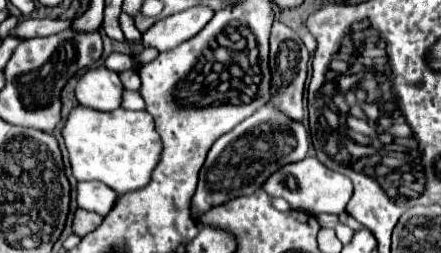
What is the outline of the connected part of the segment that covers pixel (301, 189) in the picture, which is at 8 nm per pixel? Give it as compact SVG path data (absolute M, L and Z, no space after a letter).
M304 158L302 162L294 162L290 166L284 166L278 172L274 172L266 180L266 186L262 186L262 190L266 190L272 198L276 198L276 196L284 198L286 202L290 202L290 206L294 210L302 210L312 216L318 216L322 212L328 212L328 214L344 212L344 208L352 196L352 182L350 182L350 178L342 176L340 172L326 168L320 160Z

